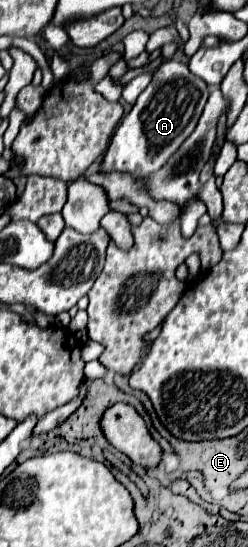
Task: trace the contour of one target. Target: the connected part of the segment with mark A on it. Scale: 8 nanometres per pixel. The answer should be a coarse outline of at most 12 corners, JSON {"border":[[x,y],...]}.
{"border":[[166,60],[118,124],[102,172],[160,170],[208,86]]}

